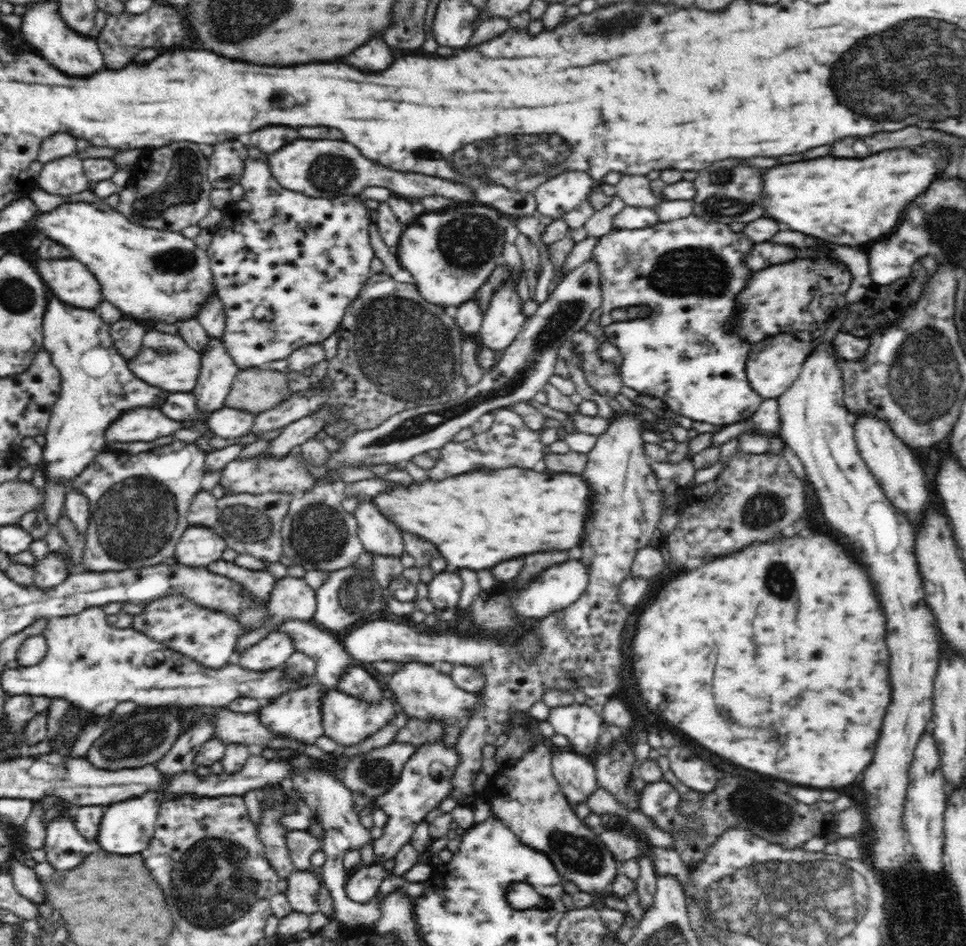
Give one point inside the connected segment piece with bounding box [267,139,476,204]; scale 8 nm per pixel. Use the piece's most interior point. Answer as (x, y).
(317, 168)

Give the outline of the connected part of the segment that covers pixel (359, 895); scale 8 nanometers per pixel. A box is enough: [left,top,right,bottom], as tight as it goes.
[345,857,392,902]

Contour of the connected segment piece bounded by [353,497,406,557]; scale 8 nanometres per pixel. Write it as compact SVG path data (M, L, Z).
M372 498L363 499L353 515L365 551L380 553L382 556L400 557L406 554L400 529L384 518L384 513L376 507Z

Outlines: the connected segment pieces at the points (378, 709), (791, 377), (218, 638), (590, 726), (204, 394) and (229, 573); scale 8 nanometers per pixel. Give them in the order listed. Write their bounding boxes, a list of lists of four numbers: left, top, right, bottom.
[[322,690,401,745],[746,333,809,399],[131,595,249,670],[548,703,606,757],[193,336,239,416],[205,559,277,601]]

